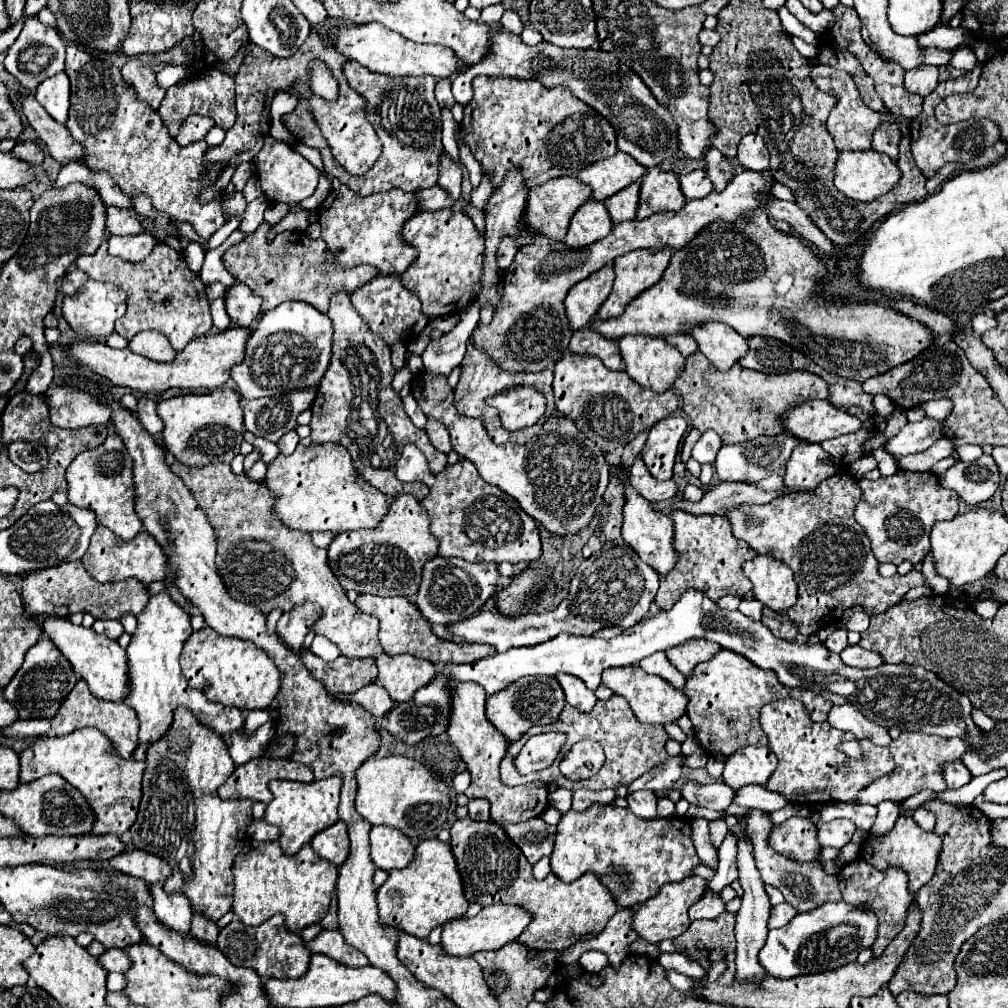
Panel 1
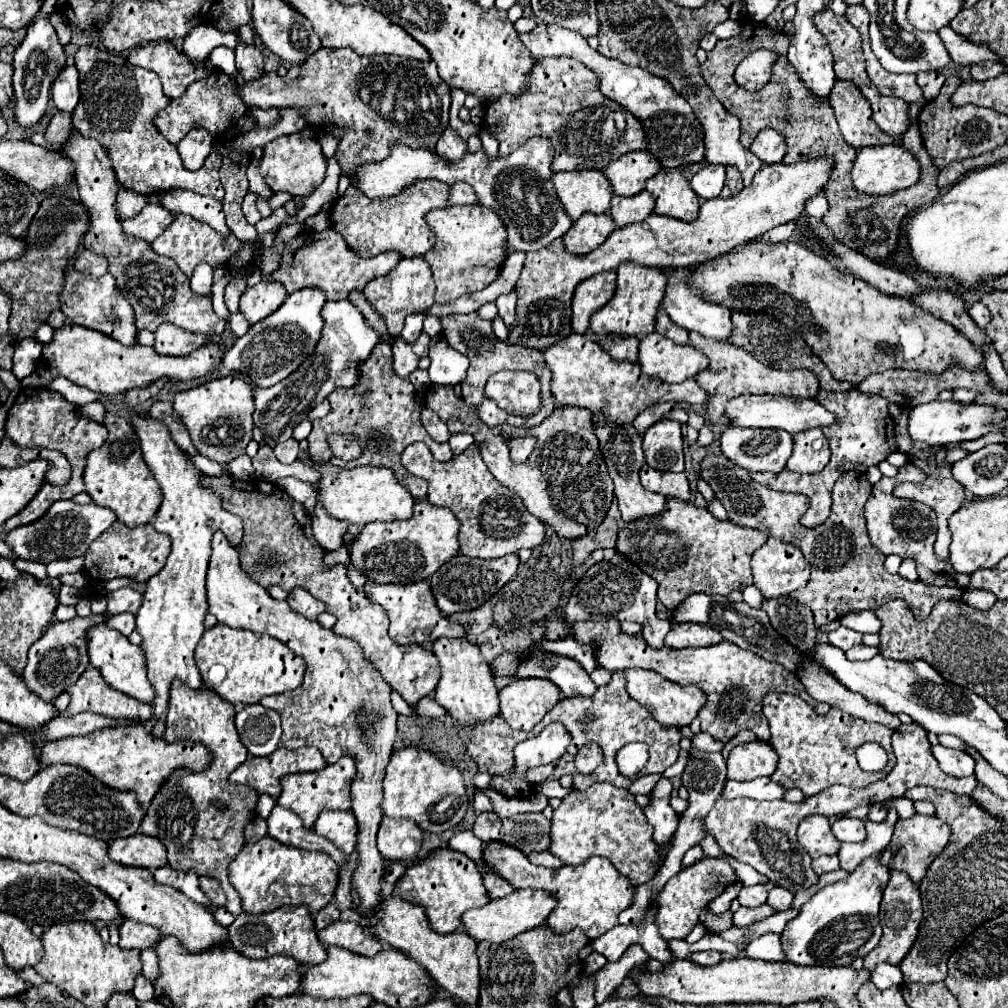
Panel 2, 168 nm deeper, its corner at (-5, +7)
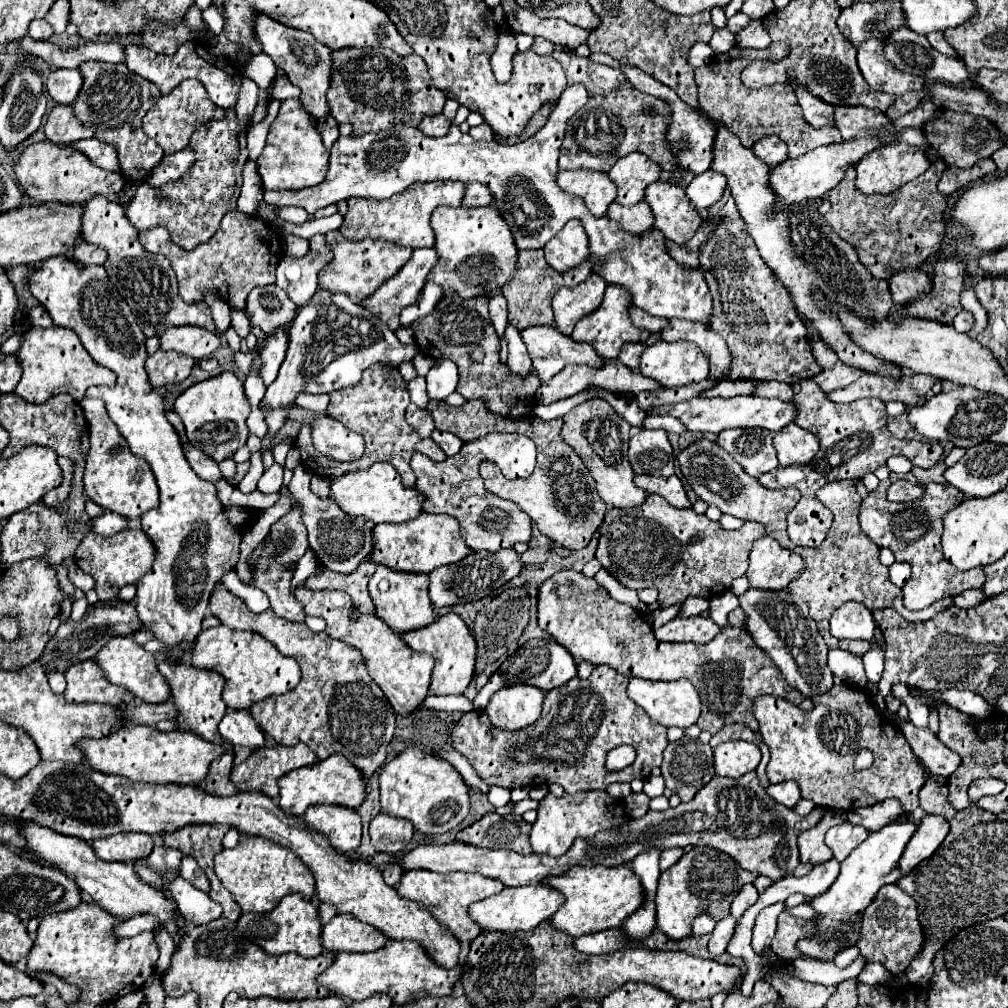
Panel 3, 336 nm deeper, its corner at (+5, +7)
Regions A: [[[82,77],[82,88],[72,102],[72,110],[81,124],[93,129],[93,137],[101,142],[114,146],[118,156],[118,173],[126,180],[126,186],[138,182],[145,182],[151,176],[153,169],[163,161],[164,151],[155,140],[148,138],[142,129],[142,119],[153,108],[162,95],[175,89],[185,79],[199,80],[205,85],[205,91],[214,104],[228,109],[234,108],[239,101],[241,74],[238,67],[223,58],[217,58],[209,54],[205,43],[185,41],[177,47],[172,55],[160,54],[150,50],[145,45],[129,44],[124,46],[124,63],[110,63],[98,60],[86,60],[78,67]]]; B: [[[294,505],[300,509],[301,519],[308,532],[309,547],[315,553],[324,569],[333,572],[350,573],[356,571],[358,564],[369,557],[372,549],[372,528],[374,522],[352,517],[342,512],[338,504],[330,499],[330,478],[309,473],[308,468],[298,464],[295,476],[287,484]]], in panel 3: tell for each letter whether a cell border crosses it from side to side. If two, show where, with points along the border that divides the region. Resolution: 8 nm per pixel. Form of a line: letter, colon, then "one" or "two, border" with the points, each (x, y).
A: two, border (124, 63), (131, 71), (148, 79), (162, 94)
B: two, border (312, 473), (309, 477), (309, 488), (320, 497), (329, 498)

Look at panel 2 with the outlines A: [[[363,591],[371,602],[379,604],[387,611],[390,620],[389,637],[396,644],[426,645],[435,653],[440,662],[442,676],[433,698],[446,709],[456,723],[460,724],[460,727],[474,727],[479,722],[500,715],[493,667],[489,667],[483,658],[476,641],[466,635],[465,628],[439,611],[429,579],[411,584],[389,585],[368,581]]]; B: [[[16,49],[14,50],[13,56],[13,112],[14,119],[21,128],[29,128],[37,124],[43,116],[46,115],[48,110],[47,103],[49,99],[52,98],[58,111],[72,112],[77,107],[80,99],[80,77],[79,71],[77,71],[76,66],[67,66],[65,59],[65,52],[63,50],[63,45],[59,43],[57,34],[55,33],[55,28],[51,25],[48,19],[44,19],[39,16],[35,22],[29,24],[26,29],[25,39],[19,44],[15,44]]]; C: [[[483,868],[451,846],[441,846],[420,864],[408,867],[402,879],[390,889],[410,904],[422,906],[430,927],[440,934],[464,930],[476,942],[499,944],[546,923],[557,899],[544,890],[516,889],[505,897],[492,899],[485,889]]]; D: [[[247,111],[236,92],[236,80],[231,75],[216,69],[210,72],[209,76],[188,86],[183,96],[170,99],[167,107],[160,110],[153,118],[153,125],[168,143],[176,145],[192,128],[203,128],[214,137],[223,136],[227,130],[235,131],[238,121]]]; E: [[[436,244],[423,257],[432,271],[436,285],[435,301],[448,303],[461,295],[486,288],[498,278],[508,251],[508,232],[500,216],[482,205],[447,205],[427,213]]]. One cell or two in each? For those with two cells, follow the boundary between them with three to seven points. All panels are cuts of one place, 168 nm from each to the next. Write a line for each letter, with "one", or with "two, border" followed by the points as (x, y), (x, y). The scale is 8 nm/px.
A: two, border (466, 636), (458, 638), (442, 636), (431, 647)
B: two, border (65, 64), (50, 86), (51, 97)
C: two, border (492, 899), (483, 905), (468, 909), (461, 916), (462, 929)
D: one
E: one

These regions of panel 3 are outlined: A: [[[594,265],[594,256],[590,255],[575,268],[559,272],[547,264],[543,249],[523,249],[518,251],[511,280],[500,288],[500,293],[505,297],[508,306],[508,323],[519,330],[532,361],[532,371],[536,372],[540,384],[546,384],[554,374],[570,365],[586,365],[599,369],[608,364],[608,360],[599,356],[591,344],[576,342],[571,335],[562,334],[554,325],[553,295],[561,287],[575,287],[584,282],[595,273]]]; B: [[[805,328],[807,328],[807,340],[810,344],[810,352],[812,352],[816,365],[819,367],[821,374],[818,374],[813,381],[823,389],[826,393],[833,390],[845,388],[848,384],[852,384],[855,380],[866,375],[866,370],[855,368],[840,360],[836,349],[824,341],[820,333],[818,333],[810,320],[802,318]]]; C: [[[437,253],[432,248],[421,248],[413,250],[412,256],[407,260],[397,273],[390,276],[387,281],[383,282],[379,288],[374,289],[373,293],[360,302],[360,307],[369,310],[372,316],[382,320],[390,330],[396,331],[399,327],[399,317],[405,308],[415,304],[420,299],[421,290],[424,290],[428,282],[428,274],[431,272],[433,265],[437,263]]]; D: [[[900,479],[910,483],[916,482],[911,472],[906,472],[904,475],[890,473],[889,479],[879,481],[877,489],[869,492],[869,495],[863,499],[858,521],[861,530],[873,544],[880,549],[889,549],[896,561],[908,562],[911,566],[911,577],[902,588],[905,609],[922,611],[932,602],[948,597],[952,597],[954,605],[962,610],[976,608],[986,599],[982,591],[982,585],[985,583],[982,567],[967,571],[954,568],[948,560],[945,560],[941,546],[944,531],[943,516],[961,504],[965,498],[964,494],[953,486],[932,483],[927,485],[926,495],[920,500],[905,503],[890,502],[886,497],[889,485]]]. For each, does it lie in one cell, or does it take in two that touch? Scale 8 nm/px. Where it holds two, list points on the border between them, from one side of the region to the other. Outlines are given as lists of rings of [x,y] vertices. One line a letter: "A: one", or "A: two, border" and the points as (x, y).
A: two, border (553, 325), (536, 325), (519, 332)
B: one
C: one
D: two, border (981, 589), (964, 589), (952, 597)

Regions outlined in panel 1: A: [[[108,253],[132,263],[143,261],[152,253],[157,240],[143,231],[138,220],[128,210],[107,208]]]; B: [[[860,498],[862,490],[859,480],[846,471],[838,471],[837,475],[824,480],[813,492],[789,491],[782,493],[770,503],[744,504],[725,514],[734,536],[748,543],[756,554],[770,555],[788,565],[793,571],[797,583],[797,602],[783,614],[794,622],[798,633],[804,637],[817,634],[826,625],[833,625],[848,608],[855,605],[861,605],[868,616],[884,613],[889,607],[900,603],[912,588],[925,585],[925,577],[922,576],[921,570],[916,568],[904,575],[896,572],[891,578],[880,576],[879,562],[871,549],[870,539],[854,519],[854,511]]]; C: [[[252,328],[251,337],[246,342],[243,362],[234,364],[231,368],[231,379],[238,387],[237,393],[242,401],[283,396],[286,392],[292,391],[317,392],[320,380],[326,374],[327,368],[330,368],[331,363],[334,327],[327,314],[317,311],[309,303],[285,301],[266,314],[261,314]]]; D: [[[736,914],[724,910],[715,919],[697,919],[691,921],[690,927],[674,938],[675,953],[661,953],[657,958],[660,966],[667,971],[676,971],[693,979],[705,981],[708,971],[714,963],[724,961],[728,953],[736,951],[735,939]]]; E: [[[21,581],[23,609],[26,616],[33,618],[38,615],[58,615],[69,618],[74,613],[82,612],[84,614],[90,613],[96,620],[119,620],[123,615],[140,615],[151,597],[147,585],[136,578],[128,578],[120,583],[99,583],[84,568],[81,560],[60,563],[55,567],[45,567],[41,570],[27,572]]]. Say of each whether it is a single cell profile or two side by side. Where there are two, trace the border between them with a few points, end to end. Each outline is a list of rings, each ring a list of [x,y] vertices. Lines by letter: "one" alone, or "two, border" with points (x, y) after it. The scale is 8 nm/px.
A: two, border (143, 231), (136, 234), (112, 234), (108, 236)
B: one
C: one
D: two, border (676, 952), (681, 952), (693, 959), (703, 968), (706, 974)
E: one

